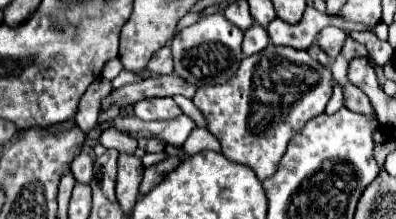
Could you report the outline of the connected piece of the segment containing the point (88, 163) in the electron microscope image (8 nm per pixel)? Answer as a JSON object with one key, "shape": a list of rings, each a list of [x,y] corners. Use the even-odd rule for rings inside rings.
{"shape":[[[84,152],[74,158],[70,170],[72,170],[76,182],[90,184],[90,180],[92,180],[92,162],[94,162],[94,160],[92,160],[88,154],[84,154]]]}

